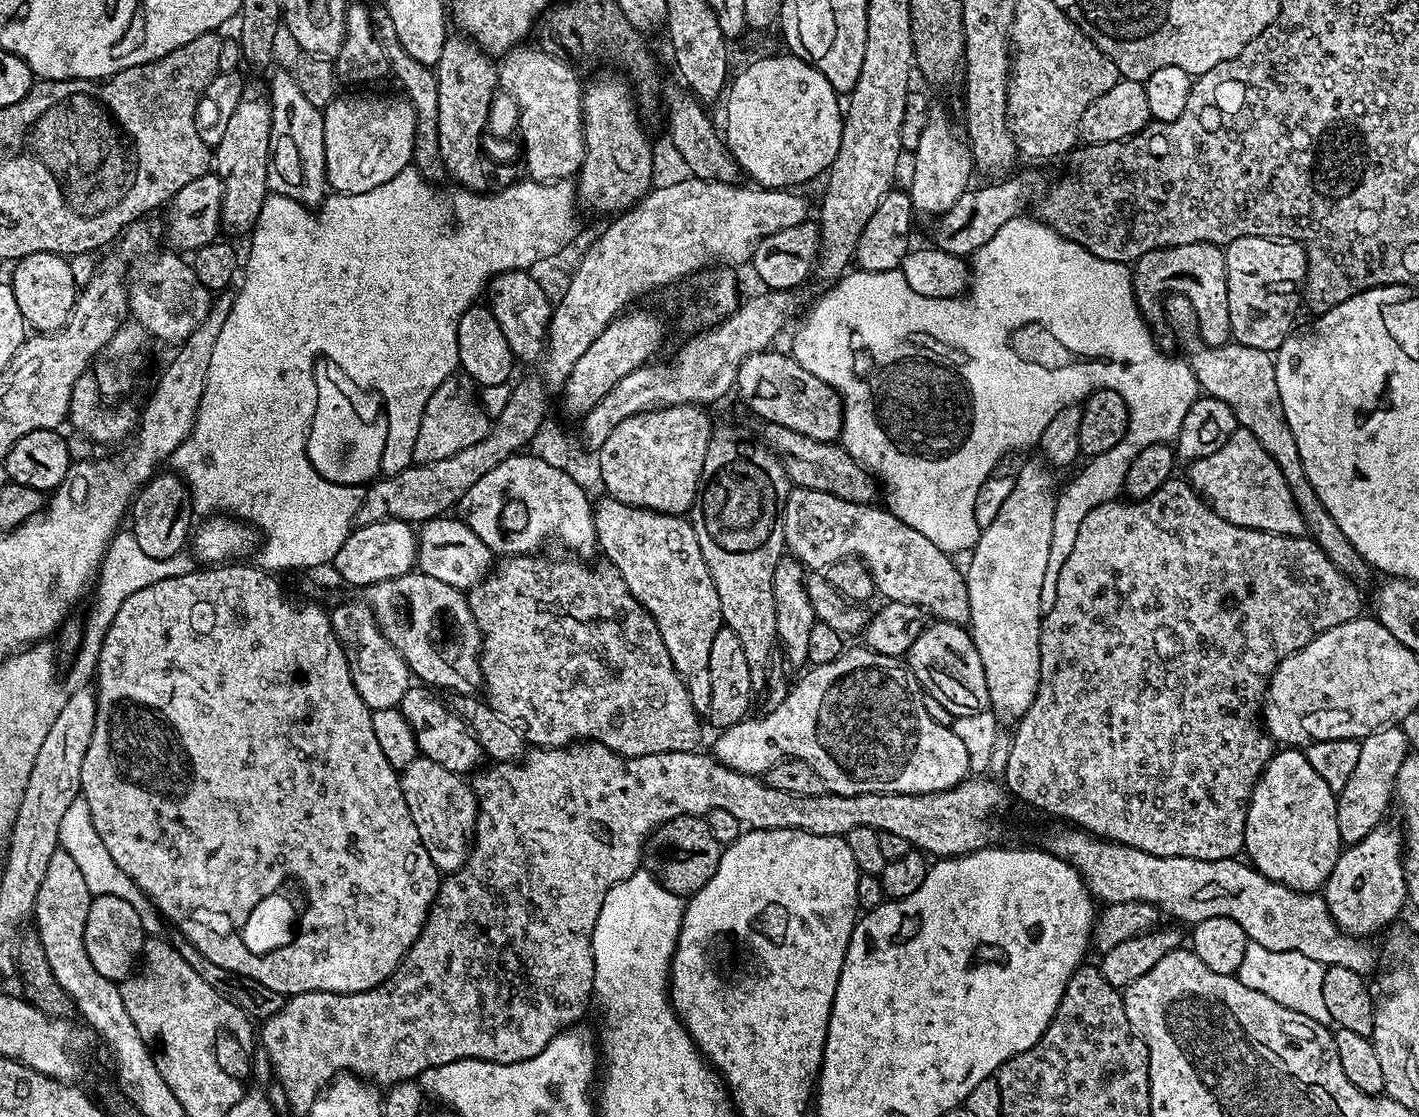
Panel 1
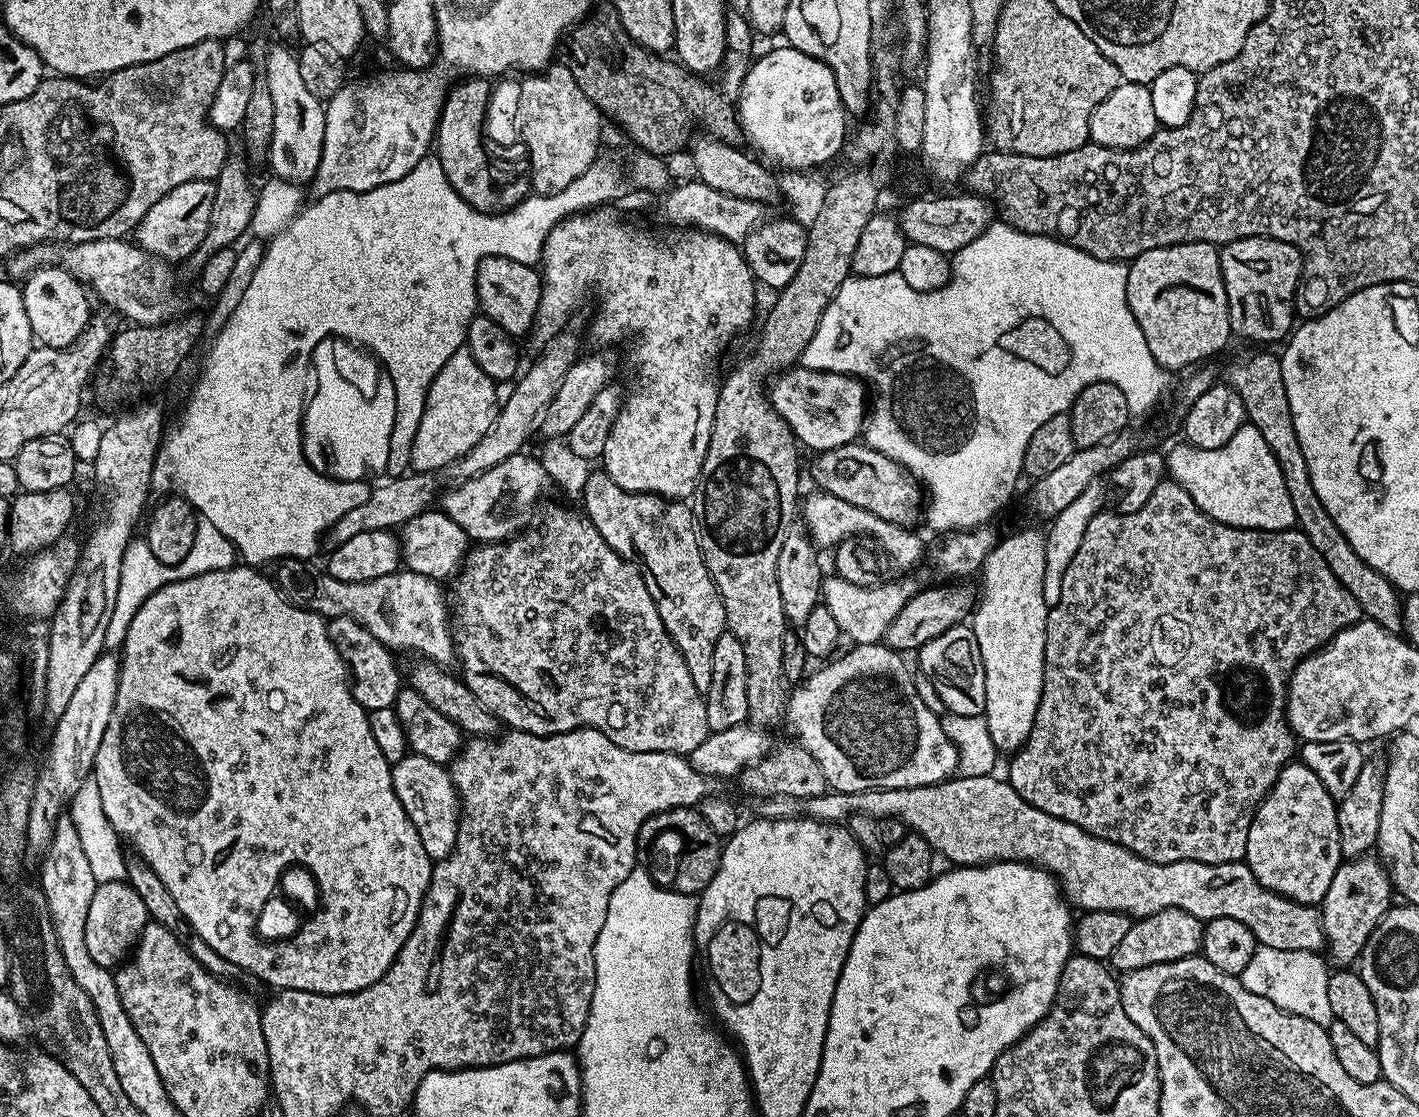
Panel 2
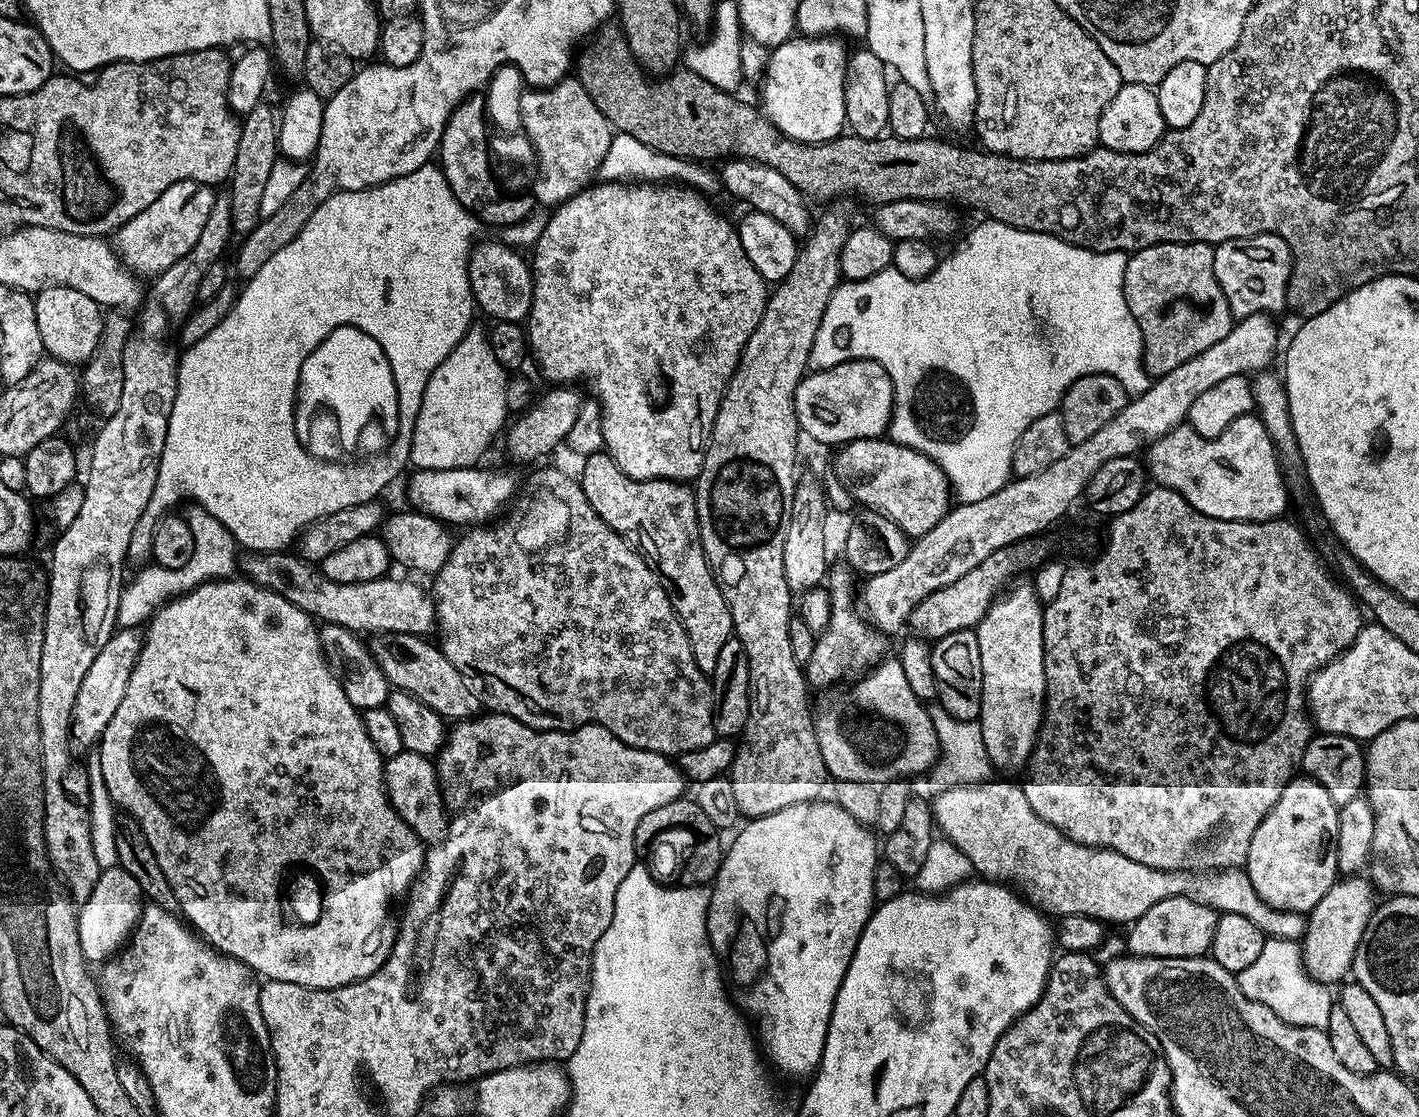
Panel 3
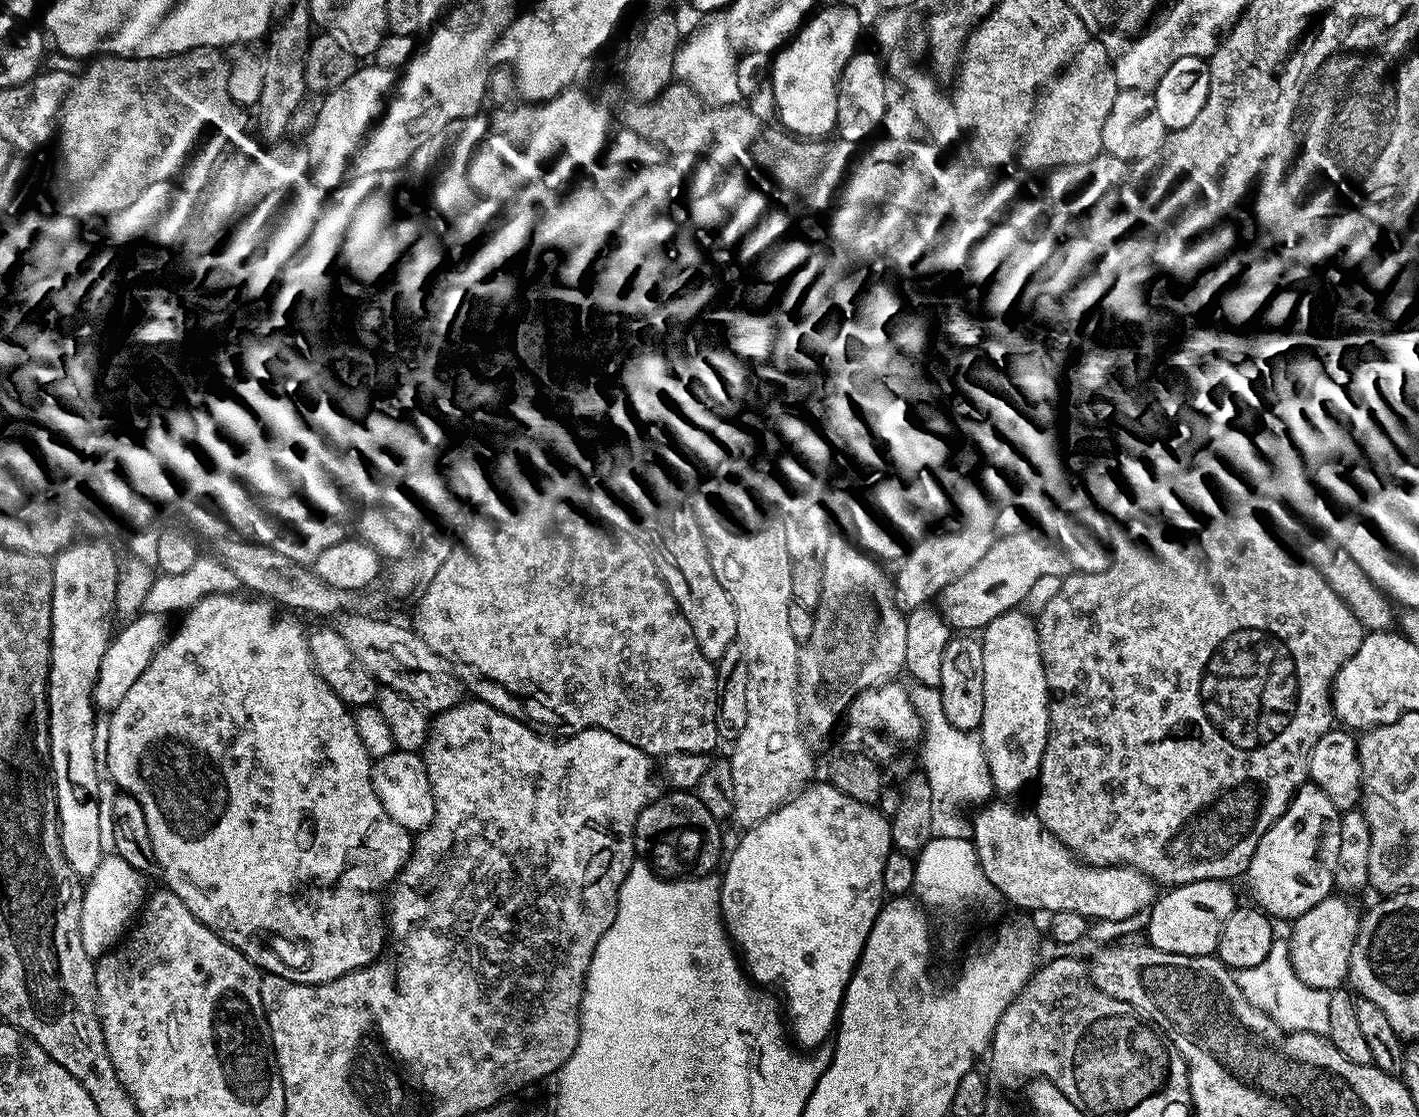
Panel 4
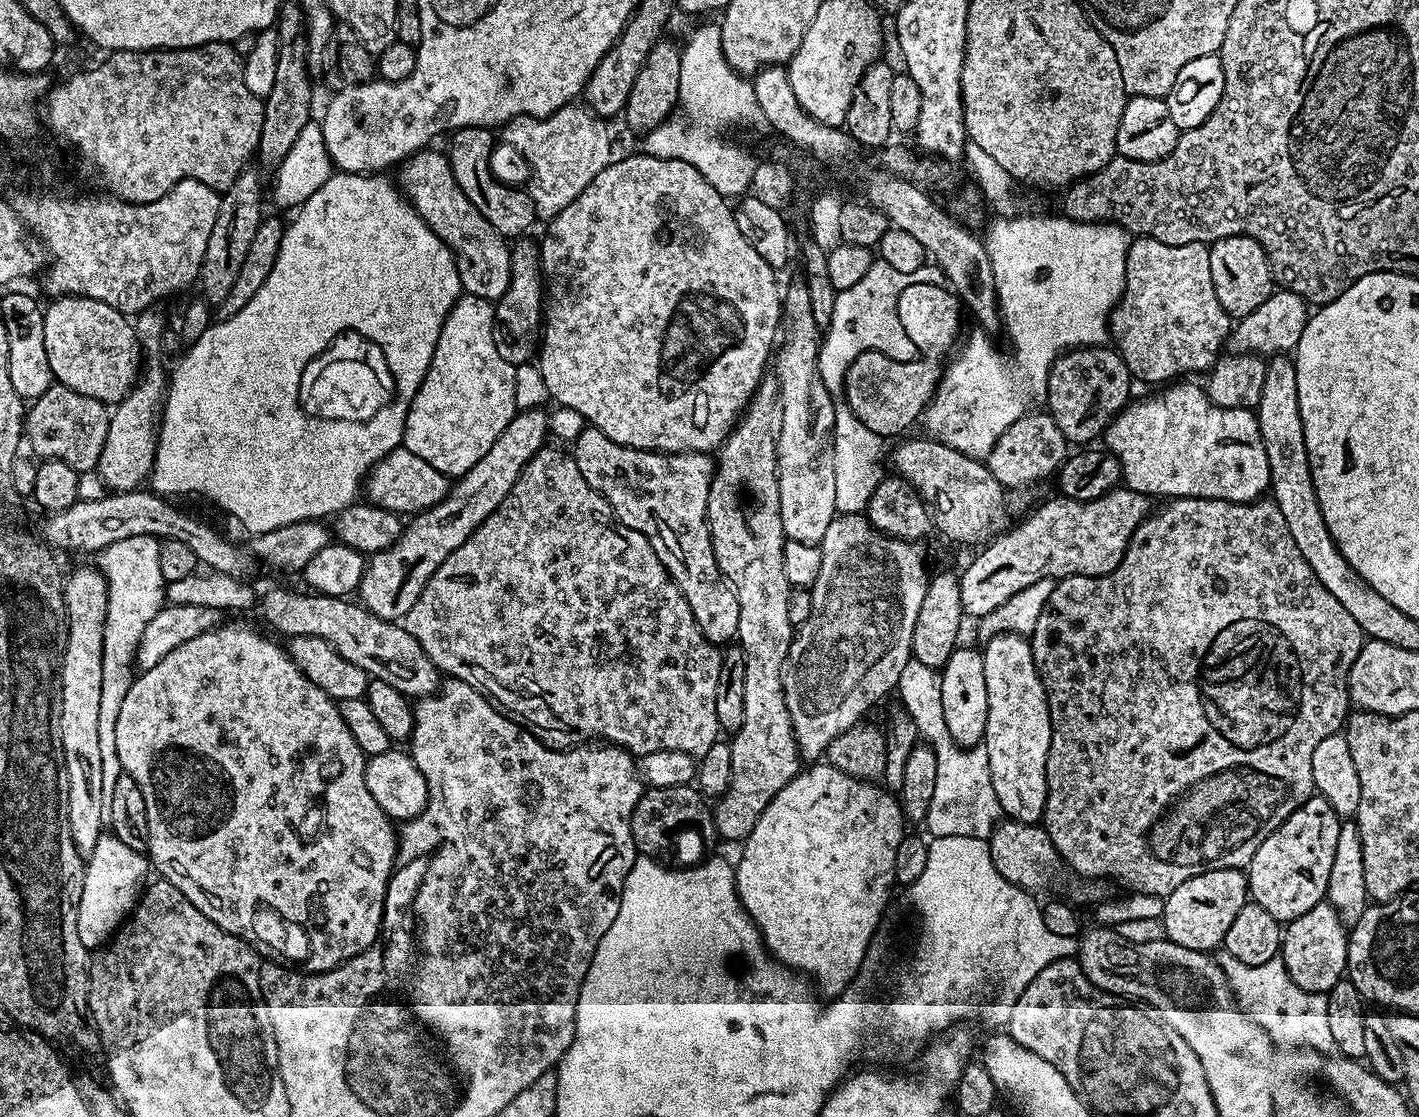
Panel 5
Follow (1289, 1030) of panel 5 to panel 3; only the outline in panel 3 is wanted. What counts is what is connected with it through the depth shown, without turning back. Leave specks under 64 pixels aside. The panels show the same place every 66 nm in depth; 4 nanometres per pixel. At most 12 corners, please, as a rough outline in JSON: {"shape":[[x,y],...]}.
{"shape":[[1265,939],[1235,973],[1246,998],[1294,1026],[1327,1029],[1334,996],[1295,940]]}

